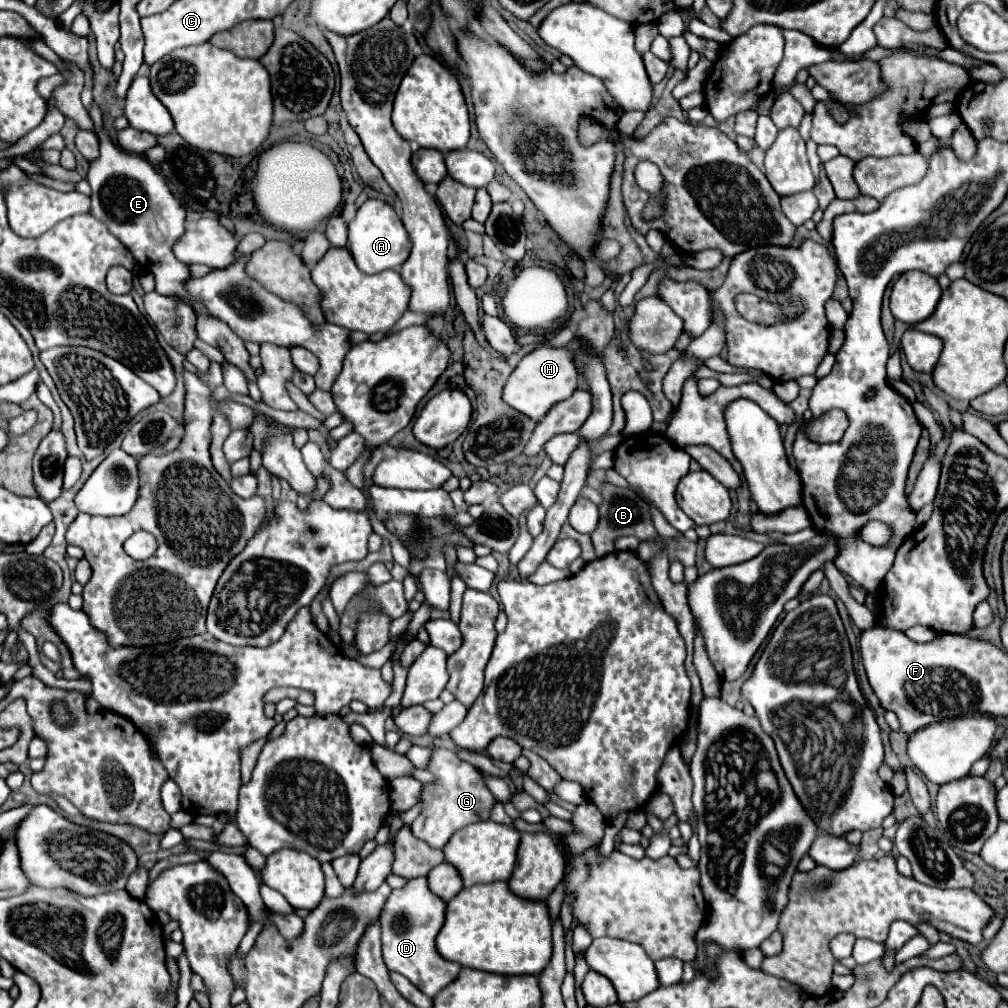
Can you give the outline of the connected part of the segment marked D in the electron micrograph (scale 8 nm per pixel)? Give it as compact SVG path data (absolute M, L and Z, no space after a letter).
M412 878L404 888L392 890L380 914L382 928L382 954L388 970L406 976L418 990L434 998L442 988L446 988L460 972L458 962L450 962L440 956L436 948L436 936L444 926L446 902L440 900L430 888L428 878Z

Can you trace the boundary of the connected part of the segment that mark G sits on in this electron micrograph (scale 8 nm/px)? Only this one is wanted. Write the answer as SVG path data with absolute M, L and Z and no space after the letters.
M434 750L428 770L438 778L438 782L424 786L424 792L422 792L424 810L410 824L410 830L416 838L424 840L432 848L444 848L456 830L490 818L494 796L486 788L480 770L468 764L466 760L458 758L458 754L450 750Z

